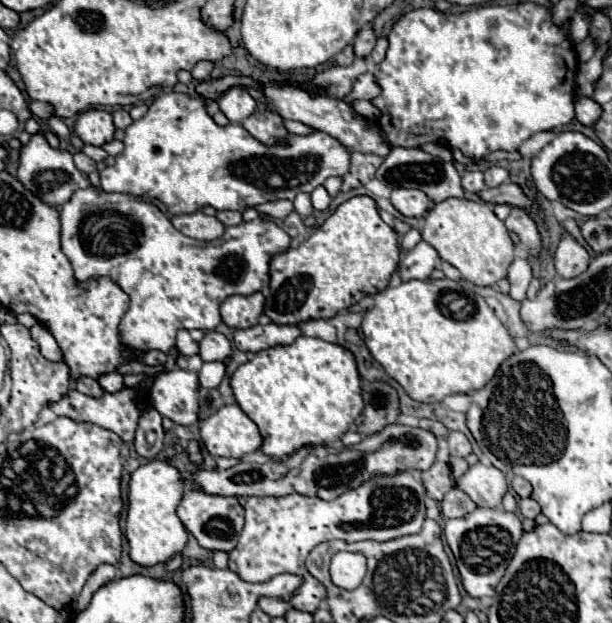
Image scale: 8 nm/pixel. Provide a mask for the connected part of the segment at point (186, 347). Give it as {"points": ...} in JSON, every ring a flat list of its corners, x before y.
{"points":[[179,330,177,332,177,350,185,356,199,354,199,342,205,336,203,330]]}

